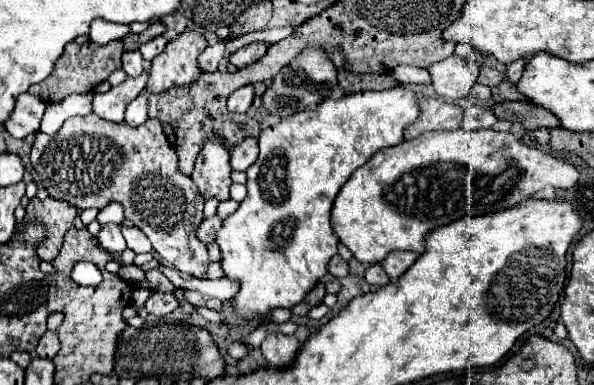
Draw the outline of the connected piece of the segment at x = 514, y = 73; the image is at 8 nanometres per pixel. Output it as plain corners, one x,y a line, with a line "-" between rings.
519,60
519,62
509,64
507,66
507,82
517,84
519,78
521,78
521,74
523,74
523,70
525,70
525,60

